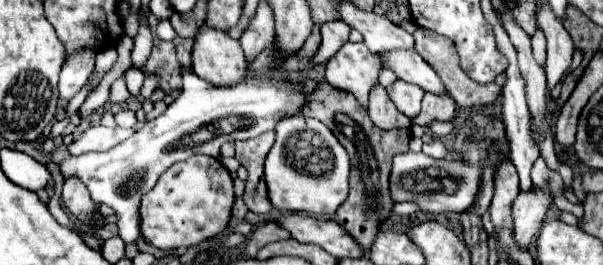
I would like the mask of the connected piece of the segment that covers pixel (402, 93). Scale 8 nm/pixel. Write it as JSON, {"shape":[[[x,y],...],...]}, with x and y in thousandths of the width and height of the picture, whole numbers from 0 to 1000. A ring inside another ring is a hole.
{"shape":[[[655,302],[648,325],[642,325],[642,355],[655,385],[655,400],[678,445],[688,445],[698,423],[698,377],[705,355],[698,332],[668,302]]]}

